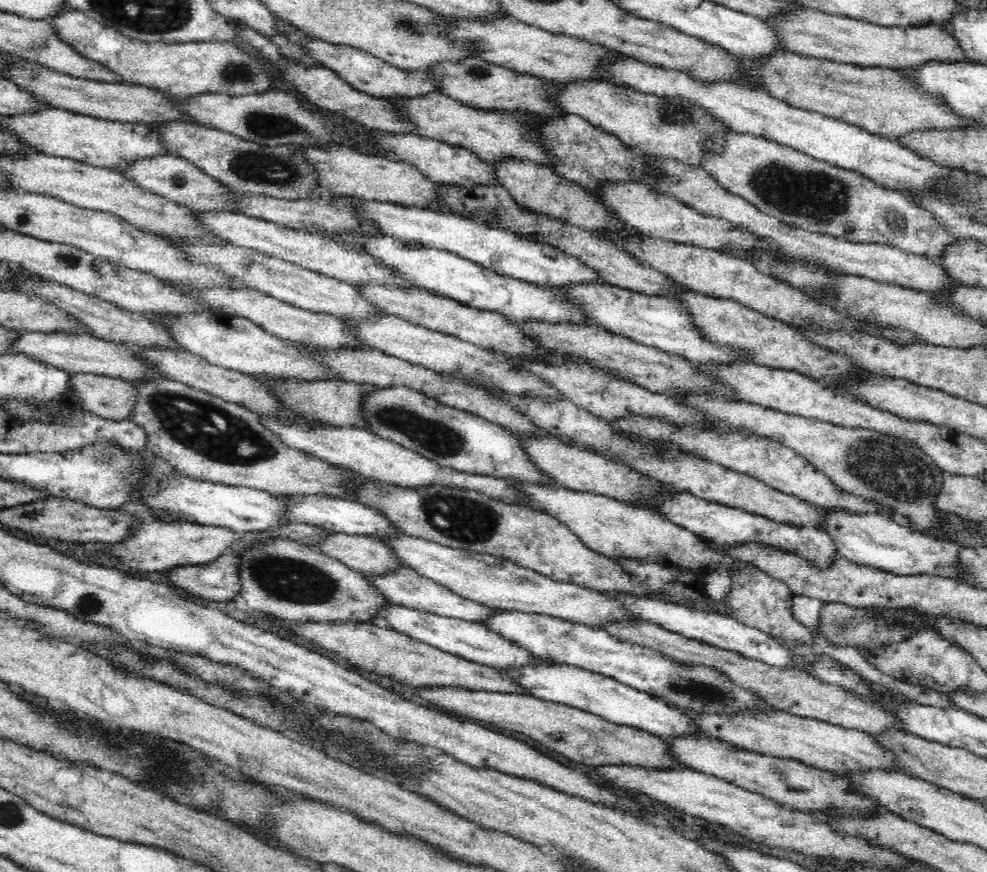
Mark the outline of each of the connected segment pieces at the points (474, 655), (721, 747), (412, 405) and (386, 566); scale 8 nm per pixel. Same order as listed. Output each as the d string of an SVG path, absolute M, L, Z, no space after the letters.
M382 603L375 608L374 624L380 624L385 628L394 630L410 639L422 644L429 644L442 652L456 655L470 662L488 665L489 667L504 668L521 665L522 663L543 662L540 658L529 655L527 650L522 650L502 637L488 632L484 625L470 620L440 616L431 612L420 611L404 605Z
M686 733L670 738L664 738L664 736L658 737L666 741L669 755L677 764L681 765L681 768L692 769L693 771L699 771L706 775L715 776L716 778L735 784L748 792L755 792L756 794L770 797L780 805L785 805L792 809L798 809L804 812L832 809L834 813L861 813L862 811L865 813L874 807L882 807L877 806L877 804L875 804L873 800L869 800L869 798L860 798L848 792L849 786L847 786L847 780L845 780L845 778L836 778L832 776L830 772L818 768L810 768L810 766L806 766L798 759L763 755L734 746L720 739L709 737L708 735Z
M374 385L361 394L359 414L361 422L372 434L417 452L422 458L440 466L507 480L548 479L555 483L527 461L518 439L506 427L470 411L439 403L414 387Z
M326 531L312 548L360 573L396 570L403 562L378 538L364 534Z

